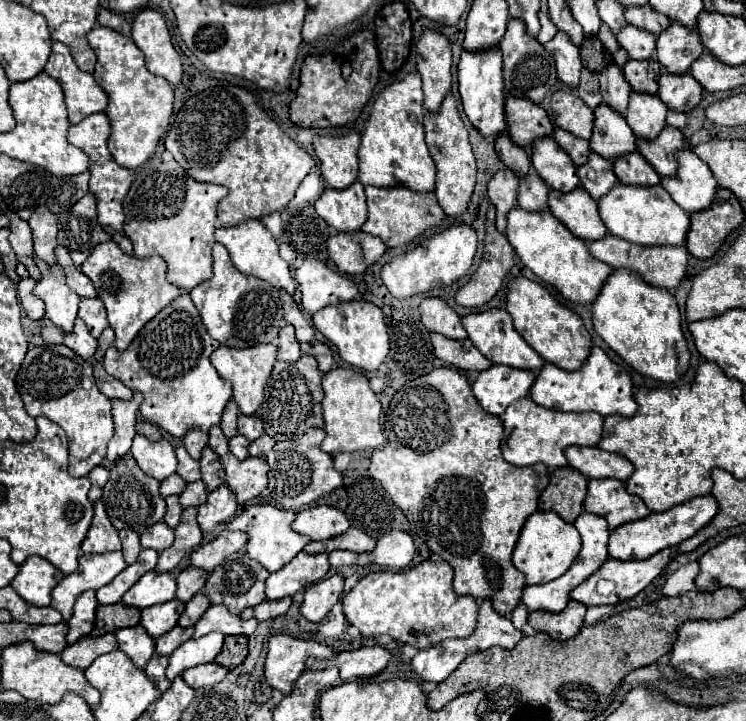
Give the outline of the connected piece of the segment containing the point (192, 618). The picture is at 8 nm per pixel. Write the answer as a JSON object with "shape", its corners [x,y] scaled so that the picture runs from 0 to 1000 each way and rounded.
{"shape":[[[264,822],[264,825],[251,836],[251,842],[248,842],[248,847],[245,847],[243,859],[240,859],[240,867],[243,867],[243,870],[256,870],[256,867],[261,867],[280,842],[283,842],[283,834],[277,831],[277,825]]]}

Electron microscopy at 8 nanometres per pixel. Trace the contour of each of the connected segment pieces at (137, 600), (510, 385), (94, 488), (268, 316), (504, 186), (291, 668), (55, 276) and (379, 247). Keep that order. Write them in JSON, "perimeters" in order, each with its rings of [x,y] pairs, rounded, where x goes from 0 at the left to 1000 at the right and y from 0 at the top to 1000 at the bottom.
{"perimeters":[[[[200,792],[165,825],[165,836],[184,845],[194,845],[235,831],[235,820],[237,803],[232,795]]],[[[664,503],[642,517],[634,531],[634,545],[653,573],[672,578],[688,556],[709,548],[714,528],[714,515]]],[[[133,645],[127,650],[122,650],[122,656],[117,659],[122,664],[122,678],[119,678],[119,695],[130,695],[138,684],[138,673],[143,670],[146,664],[146,650]]],[[[296,337],[286,340],[286,376],[288,381],[280,390],[256,401],[259,420],[264,423],[280,465],[286,465],[286,470],[291,470],[296,479],[320,484],[347,476],[366,476],[371,470],[371,459],[382,451],[374,401],[318,376]]],[[[680,232],[669,234],[655,251],[655,276],[666,290],[664,315],[672,323],[677,323],[680,315],[680,293],[693,284],[693,259],[696,259],[696,245]]],[[[366,881],[361,886],[361,903],[355,914],[355,939],[366,956],[385,964],[393,947],[409,928],[409,914],[420,908],[428,914],[444,914],[446,900],[420,886],[398,886],[390,881]]],[[[47,356],[47,365],[55,376],[55,390],[47,395],[47,409],[60,417],[60,437],[84,459],[98,456],[98,445],[103,440],[106,409],[98,406],[79,368],[63,368],[60,362]]],[[[489,320],[452,323],[438,331],[438,348],[452,373],[462,381],[481,381],[497,370],[516,348],[516,337]]]]}

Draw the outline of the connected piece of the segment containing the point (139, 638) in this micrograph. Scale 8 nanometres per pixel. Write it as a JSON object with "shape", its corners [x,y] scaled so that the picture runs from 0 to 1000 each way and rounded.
{"shape":[[[184,867],[160,872],[154,881],[160,889],[160,900],[168,903],[186,928],[192,928],[208,903],[208,889],[197,881],[197,875],[189,867]]]}

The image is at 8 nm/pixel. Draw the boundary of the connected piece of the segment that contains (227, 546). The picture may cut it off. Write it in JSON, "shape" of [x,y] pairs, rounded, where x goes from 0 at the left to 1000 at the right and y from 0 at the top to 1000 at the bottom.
{"shape":[[[296,736],[286,750],[277,756],[269,756],[256,767],[256,781],[275,789],[286,792],[286,786],[296,784],[310,767],[326,761],[331,756],[331,742],[323,736]]]}

